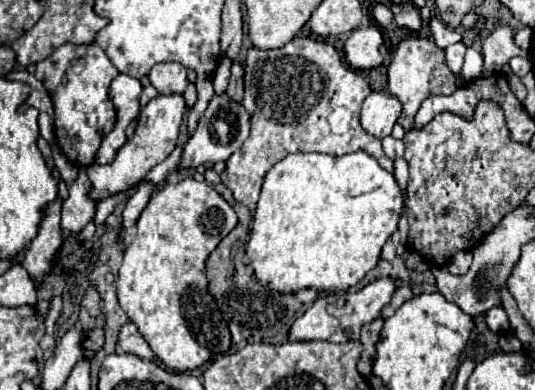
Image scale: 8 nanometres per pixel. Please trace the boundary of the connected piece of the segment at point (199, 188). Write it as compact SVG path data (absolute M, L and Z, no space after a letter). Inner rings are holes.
M187 177L179 183L165 183L163 189L151 197L137 219L137 235L125 249L123 265L119 269L117 299L129 321L133 321L139 333L143 333L143 339L149 343L155 357L173 371L197 369L211 357L225 353L231 347L227 323L223 321L215 299L207 289L209 281L205 275L205 265L207 257L235 225L237 215L227 205L227 201L209 183L195 181L193 177Z

